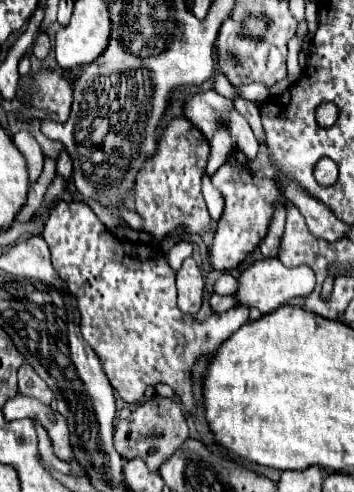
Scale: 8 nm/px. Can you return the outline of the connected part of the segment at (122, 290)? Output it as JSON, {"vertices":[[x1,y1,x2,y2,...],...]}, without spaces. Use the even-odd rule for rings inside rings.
{"vertices":[[61,202,43,224,41,236,51,250,51,262,57,274,65,280,69,292,77,300,81,314,81,334,91,344,95,354,101,358,105,374,111,386,127,404,137,404,143,400,145,386,155,386,159,382,169,384,183,400,189,412,193,412,193,392,191,392,191,370,193,362,201,354,213,354,221,342,225,342,237,328,249,322,249,308,235,306,221,314,211,314,207,322,199,324,191,315,182,313,177,307,175,272,167,264,165,256,147,244,133,244,115,238,95,216,85,202]]}

